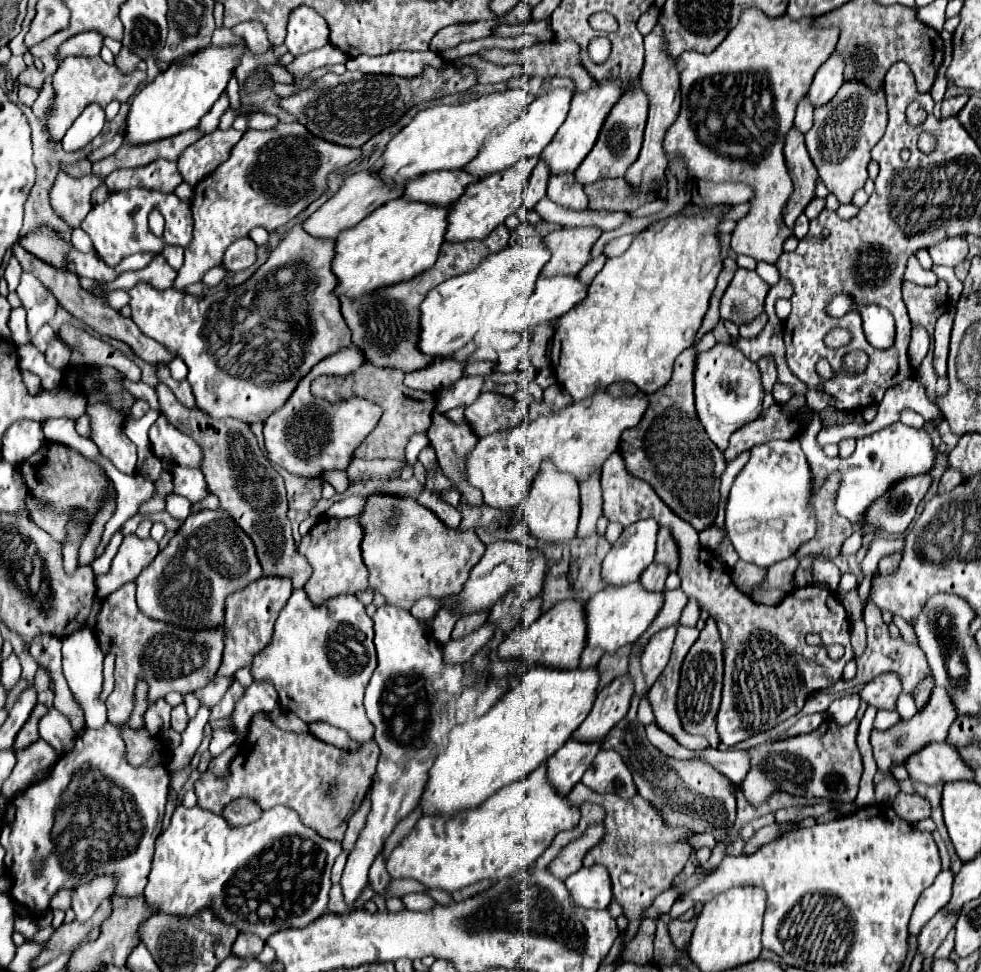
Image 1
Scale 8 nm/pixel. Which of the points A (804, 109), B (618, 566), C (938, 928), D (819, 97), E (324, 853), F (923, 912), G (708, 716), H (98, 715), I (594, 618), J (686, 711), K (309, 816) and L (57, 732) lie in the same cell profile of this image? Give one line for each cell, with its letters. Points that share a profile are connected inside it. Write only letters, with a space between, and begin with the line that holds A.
A
B
C
D
E
F
G J
H
I
K
L

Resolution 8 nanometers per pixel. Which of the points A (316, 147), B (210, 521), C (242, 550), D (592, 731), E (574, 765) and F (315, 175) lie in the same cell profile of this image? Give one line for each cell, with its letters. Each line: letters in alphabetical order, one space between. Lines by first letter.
A F
B C
D
E

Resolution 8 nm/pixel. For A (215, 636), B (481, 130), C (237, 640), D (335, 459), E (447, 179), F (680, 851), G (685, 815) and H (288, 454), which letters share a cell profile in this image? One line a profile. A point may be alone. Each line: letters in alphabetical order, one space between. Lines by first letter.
A
B
C
D H
E
F
G

